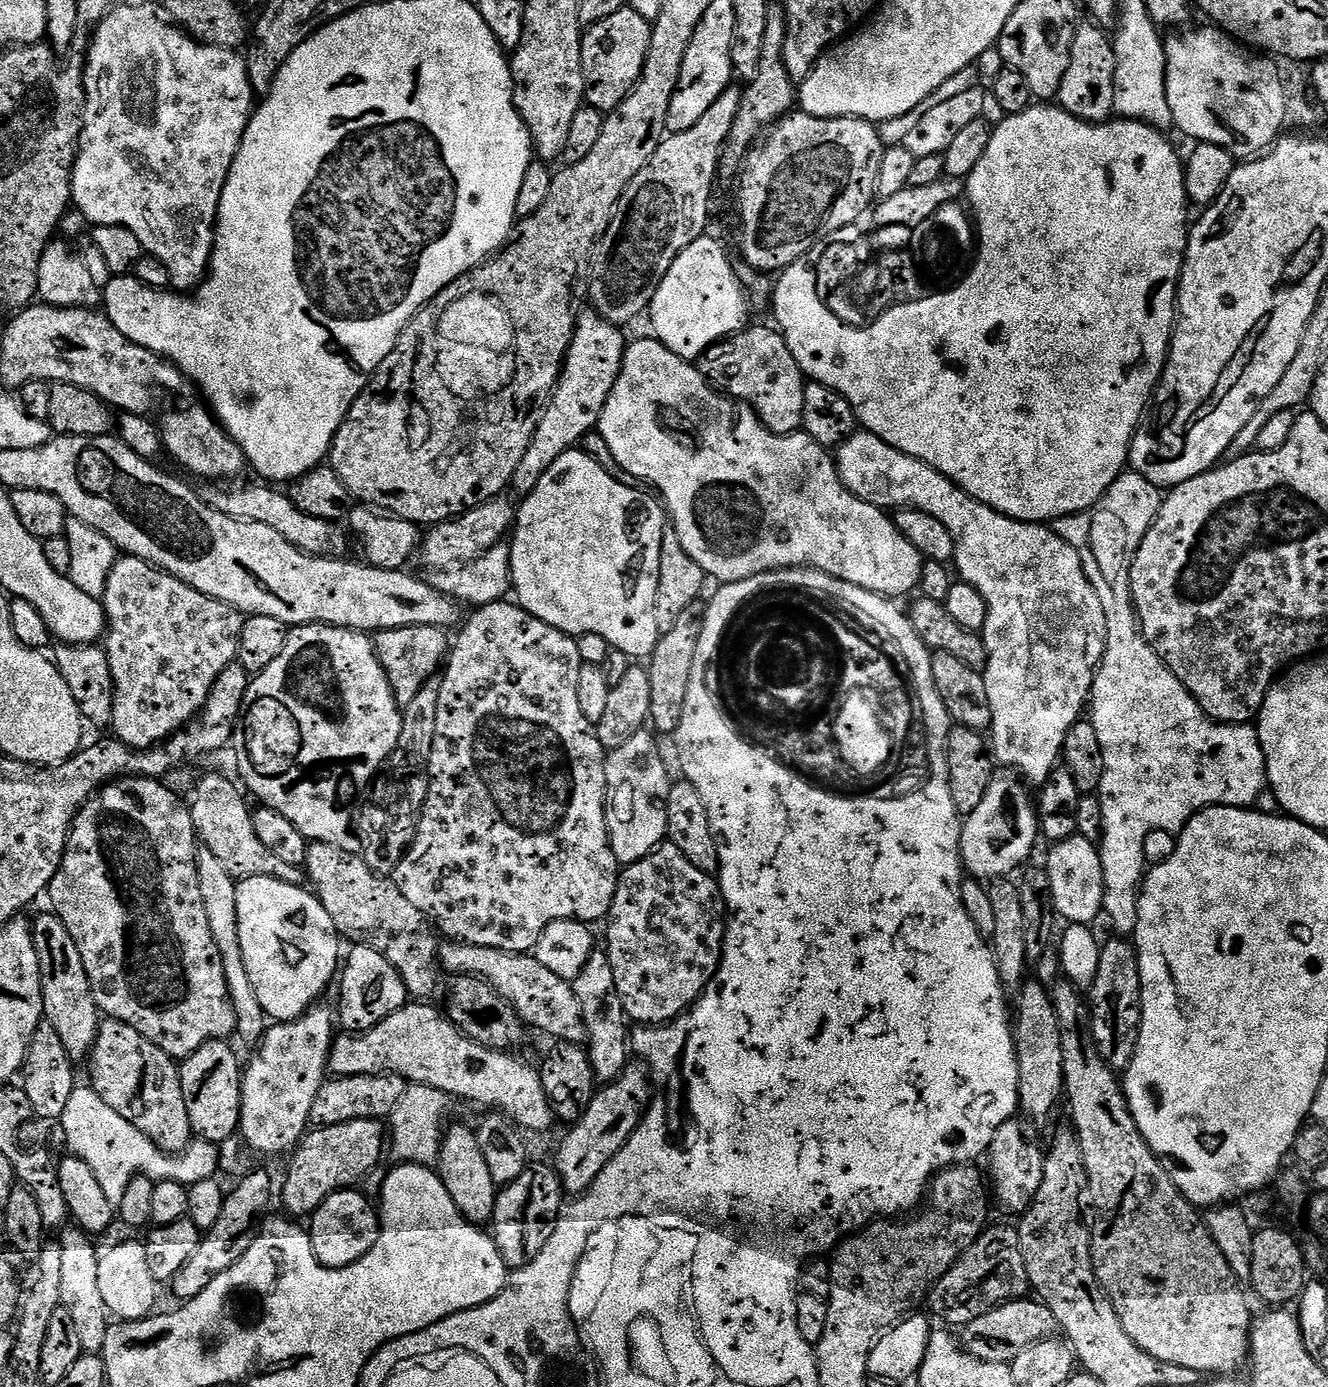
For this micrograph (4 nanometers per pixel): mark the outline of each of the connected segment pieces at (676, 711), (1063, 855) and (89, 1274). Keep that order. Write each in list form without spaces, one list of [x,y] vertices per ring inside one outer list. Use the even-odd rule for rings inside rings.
[[[703,599],[686,606],[685,612],[674,624],[674,630],[661,635],[656,651],[650,657],[650,663],[647,665],[650,674],[651,714],[649,721],[657,733],[675,733],[676,728],[681,724],[686,690],[689,689],[690,673],[694,666],[694,655],[698,646],[698,638],[701,636],[706,608],[707,603]]]
[[[1080,835],[1071,836],[1047,849],[1050,890],[1055,912],[1068,918],[1070,924],[1095,925],[1104,910],[1104,875],[1099,847]]]
[[[78,1226],[67,1227],[60,1235],[58,1241],[63,1255],[61,1307],[67,1309],[70,1318],[73,1319],[84,1352],[98,1354],[104,1349],[110,1323],[109,1313],[99,1291],[100,1252],[94,1248],[89,1233]]]

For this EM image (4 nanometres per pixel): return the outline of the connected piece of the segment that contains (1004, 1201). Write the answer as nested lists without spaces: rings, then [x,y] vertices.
[[[1019,1119],[1008,1120],[991,1140],[991,1146],[986,1153],[988,1178],[992,1187],[992,1198],[997,1206],[1008,1214],[1023,1215],[1028,1211],[1038,1187],[1044,1177],[1044,1152],[1042,1148],[1030,1138],[1025,1128],[1018,1122]]]

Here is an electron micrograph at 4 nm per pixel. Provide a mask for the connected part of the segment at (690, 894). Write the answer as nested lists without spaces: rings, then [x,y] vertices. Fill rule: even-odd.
[[[665,842],[646,858],[627,865],[621,871],[614,894],[612,911],[606,917],[606,951],[614,966],[614,982],[624,1003],[624,1014],[640,1026],[665,1026],[677,1021],[703,996],[716,979],[724,953],[726,909],[720,882],[715,875],[698,870],[678,846]]]

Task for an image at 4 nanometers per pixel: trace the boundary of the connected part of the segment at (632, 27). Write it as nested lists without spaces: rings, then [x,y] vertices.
[[[630,6],[602,18],[602,22],[591,25],[583,33],[580,42],[582,74],[584,75],[584,99],[587,107],[597,108],[600,114],[607,114],[619,106],[634,90],[650,50],[652,24],[638,10]]]

